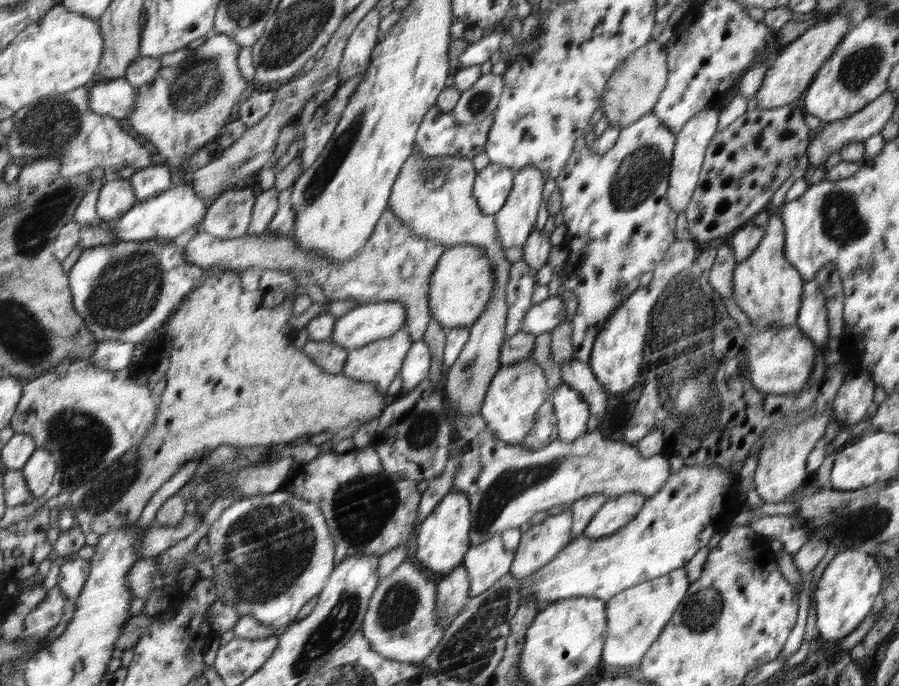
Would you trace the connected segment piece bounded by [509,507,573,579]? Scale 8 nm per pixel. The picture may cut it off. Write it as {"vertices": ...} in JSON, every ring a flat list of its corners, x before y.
{"vertices":[[568,507,566,511,552,515,549,514,540,524,535,524,521,534,519,547,517,548,514,560,509,572,514,578,524,578,549,564,562,549,571,542,573,526,573,511]]}

